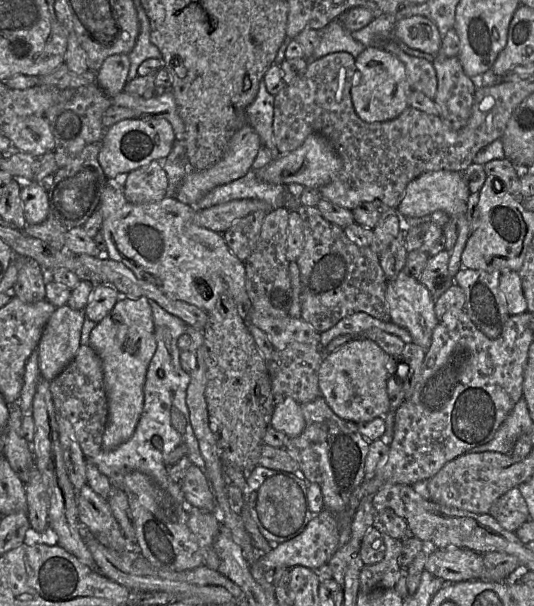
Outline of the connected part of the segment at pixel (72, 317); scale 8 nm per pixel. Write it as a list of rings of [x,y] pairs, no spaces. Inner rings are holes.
[[[68,304],[55,309],[49,318],[36,352],[40,375],[52,382],[73,360],[80,344],[85,312],[73,310]]]

